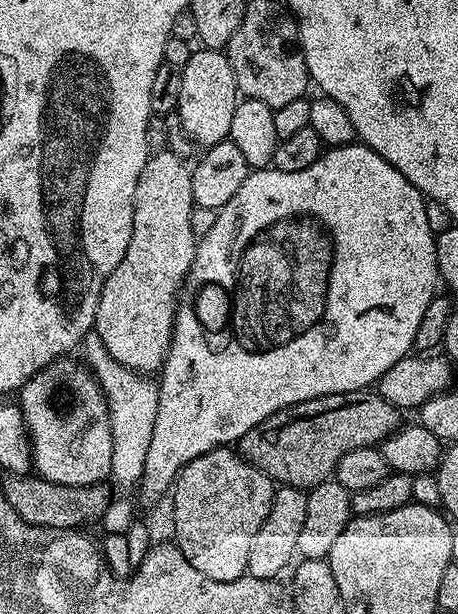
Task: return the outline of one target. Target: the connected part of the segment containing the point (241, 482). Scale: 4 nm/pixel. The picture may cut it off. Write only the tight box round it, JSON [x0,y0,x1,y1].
[170,446,273,581]

